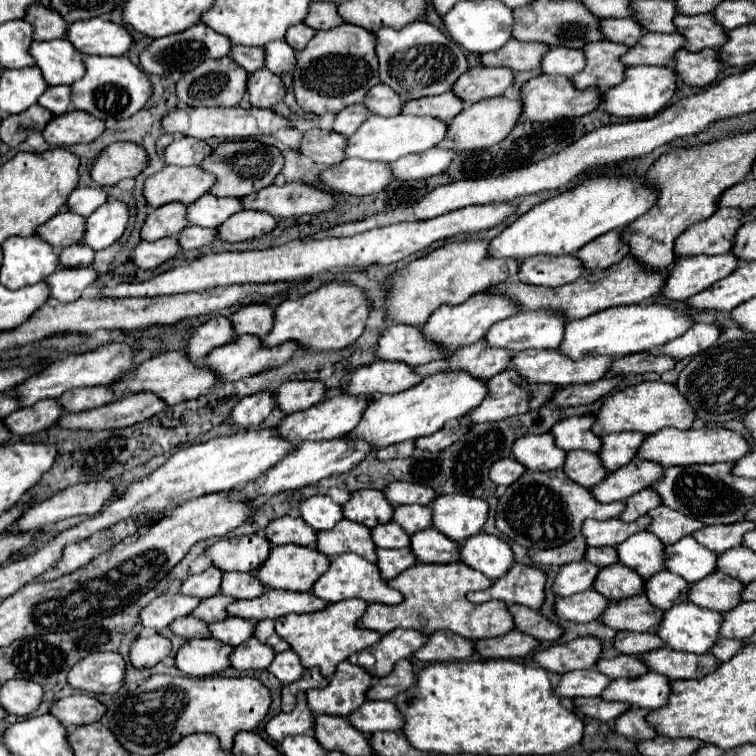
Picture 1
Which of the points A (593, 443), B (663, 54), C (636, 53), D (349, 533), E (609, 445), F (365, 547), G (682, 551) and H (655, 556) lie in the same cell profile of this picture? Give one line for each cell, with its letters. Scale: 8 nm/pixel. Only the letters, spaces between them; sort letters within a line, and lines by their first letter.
A
B C
D F
E
G
H

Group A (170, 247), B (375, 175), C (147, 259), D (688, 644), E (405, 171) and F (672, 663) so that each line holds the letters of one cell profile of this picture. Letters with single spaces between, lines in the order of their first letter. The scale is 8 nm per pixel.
A C
B
D
E
F

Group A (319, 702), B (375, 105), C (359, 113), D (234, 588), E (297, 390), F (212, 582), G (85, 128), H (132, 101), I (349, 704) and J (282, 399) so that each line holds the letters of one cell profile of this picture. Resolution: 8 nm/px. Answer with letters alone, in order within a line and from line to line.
A I
B
C
D
E J
F
G
H

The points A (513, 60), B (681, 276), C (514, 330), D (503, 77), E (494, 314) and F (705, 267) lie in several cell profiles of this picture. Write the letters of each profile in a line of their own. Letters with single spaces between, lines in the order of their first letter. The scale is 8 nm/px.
A
B F
C
D
E

